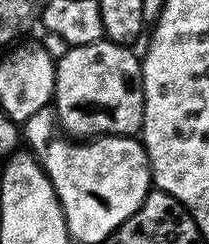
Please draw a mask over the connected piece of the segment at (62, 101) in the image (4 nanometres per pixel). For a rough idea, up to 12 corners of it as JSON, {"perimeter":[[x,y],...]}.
{"perimeter":[[107,39],[57,61],[66,137],[133,136],[141,60]]}

